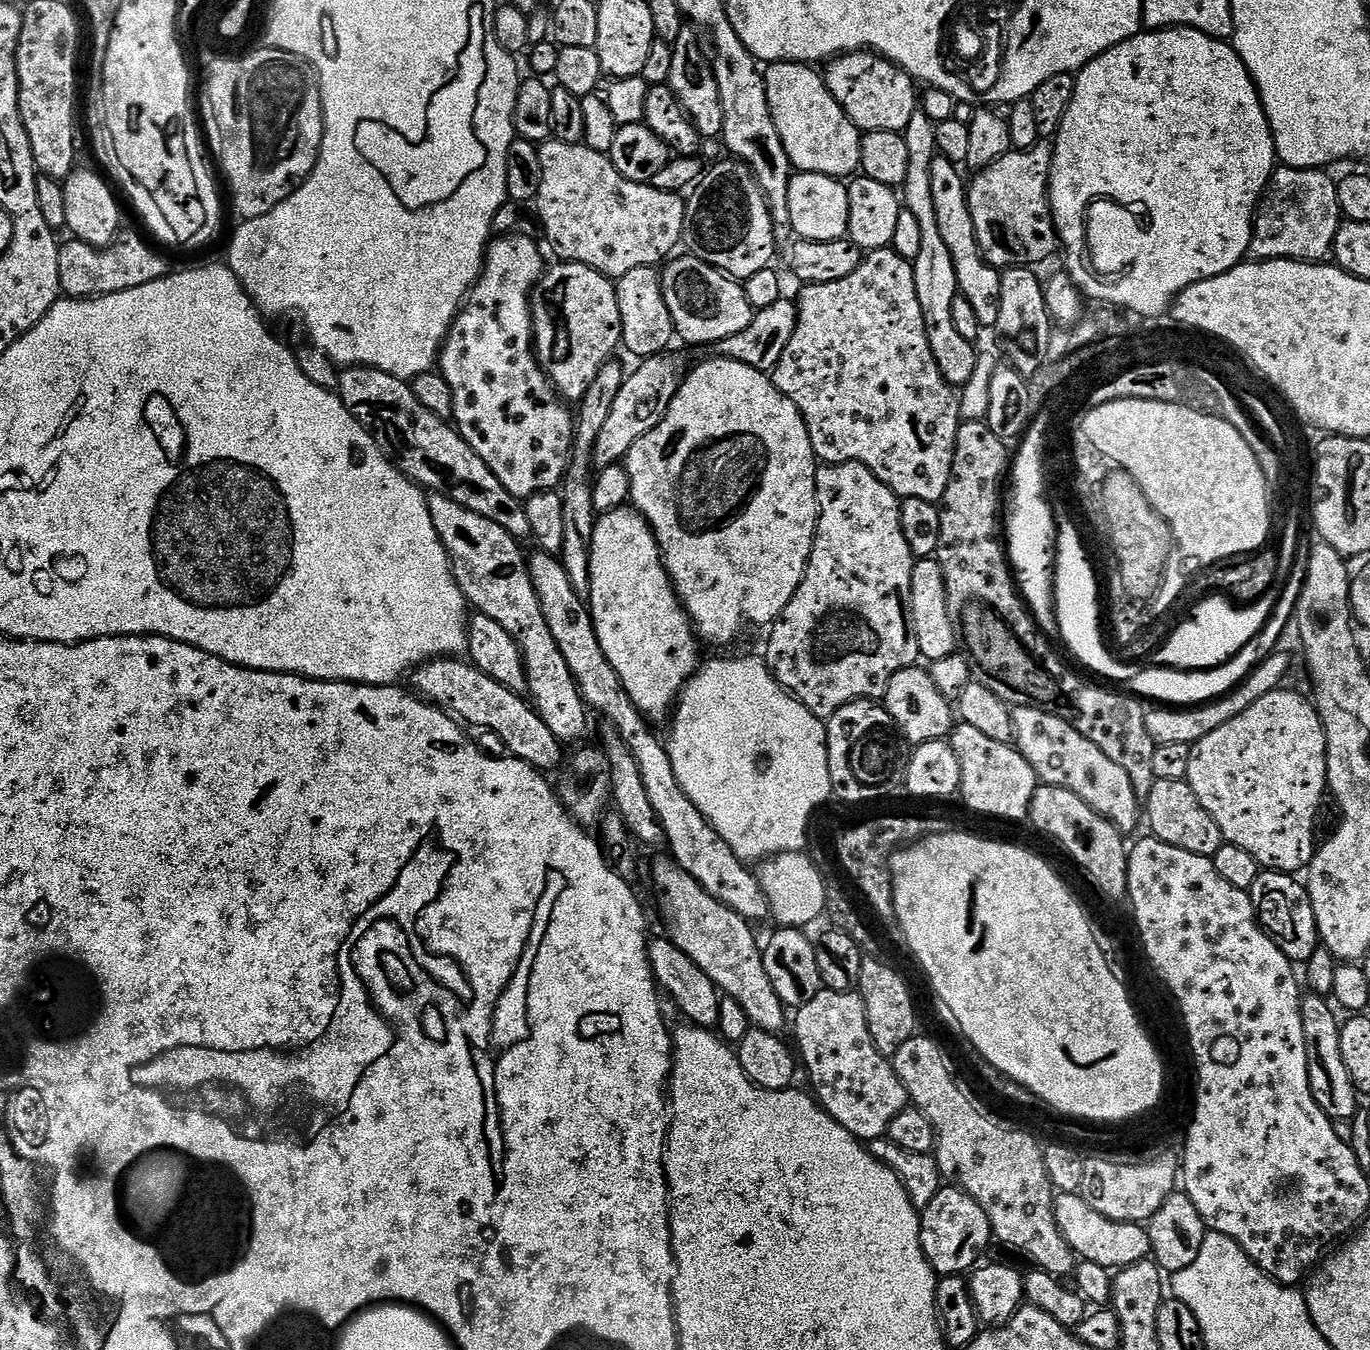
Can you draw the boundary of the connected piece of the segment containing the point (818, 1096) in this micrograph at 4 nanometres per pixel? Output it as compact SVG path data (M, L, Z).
M821 990L813 1000L802 1005L795 1016L797 1044L795 1047L798 1049L803 1067L804 1064L808 1067L808 1076L812 1079L811 1091L820 1107L857 1140L869 1142L881 1139L887 1133L890 1122L894 1122L899 1112L909 1107L910 1101L902 1082L896 1077L889 1057L883 1056L870 1038L864 999L855 991Z

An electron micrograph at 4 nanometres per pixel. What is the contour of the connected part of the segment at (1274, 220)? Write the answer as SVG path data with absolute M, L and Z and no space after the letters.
M1280 166L1272 173L1272 178L1268 182L1268 187L1264 189L1263 196L1258 201L1258 207L1254 213L1252 221L1252 241L1248 247L1249 253L1257 261L1261 260L1303 260L1305 262L1320 262L1325 259L1332 251L1332 240L1336 236L1338 227L1337 221L1332 221L1332 212L1334 216L1334 184L1330 179L1328 181L1327 171L1317 170L1314 168L1290 168L1287 166Z

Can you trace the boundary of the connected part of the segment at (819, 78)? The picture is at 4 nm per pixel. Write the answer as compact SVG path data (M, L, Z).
M772 62L767 68L763 77L764 89L768 91L768 109L789 164L802 172L837 178L851 177L860 167L862 132L844 113L842 106L838 106L824 84L823 75L806 64Z

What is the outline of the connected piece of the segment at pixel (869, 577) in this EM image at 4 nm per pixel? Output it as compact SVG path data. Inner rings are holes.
M829 464L817 467L816 470L816 537L812 543L812 553L808 559L808 569L786 610L771 625L768 636L768 656L766 663L768 669L779 682L785 692L792 693L796 699L801 700L814 715L827 718L833 716L842 706L855 705L857 702L868 702L871 696L883 697L888 688L890 678L901 672L903 668L911 668L921 659L920 647L910 623L909 600L912 595L912 570L914 557L900 526L901 501L896 493L890 491L886 485L866 466L861 464Z

